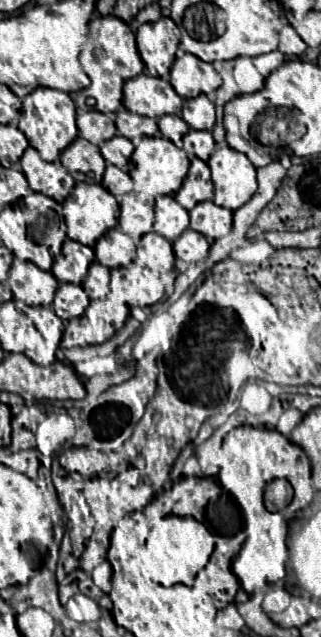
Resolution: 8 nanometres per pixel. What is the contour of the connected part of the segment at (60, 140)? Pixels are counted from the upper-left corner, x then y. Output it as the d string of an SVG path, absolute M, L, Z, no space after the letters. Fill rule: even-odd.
M37 87L27 97L21 99L21 111L17 113L17 127L25 133L29 145L39 151L41 159L55 161L59 153L77 139L75 117L77 117L77 107L65 91Z

